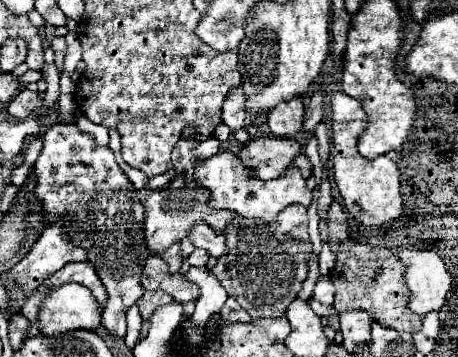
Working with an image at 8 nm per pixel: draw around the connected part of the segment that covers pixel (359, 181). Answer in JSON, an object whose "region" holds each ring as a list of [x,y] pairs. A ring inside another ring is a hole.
{"region":[[[341,91],[331,93],[331,129],[333,129],[333,175],[335,183],[339,187],[339,193],[343,197],[343,203],[347,211],[359,219],[363,225],[383,225],[398,219],[403,212],[403,193],[399,183],[399,169],[393,159],[389,157],[377,157],[375,161],[369,161],[359,155],[357,141],[367,129],[367,115],[357,99],[351,99],[349,95],[343,95]]]}

